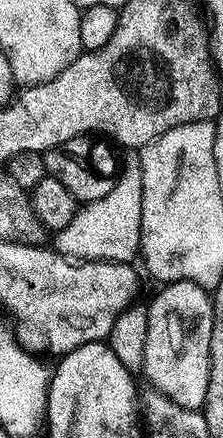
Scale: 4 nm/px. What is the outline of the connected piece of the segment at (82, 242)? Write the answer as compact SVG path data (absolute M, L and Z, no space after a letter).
M136 154L124 156L121 176L115 189L99 201L84 204L67 229L56 232L55 250L74 261L103 261L104 263L133 263L141 250L141 202L143 201L143 173Z

